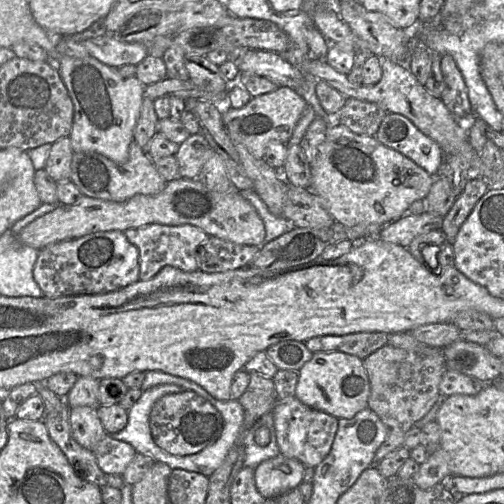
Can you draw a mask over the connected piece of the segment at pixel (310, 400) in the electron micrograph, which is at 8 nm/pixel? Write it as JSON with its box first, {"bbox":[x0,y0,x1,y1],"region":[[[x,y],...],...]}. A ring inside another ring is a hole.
{"bbox":[295,352,370,419],"region":[[[317,352],[298,371],[295,396],[310,408],[337,419],[351,419],[368,407],[370,383],[363,360],[344,352]]]}

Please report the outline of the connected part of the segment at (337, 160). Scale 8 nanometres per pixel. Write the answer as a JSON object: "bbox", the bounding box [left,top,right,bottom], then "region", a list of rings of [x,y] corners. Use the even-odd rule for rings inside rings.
{"bbox":[310,124,436,227],"region":[[[342,124],[327,128],[325,142],[310,168],[310,189],[324,202],[335,221],[347,227],[370,224],[383,227],[400,219],[414,201],[425,200],[436,178],[400,152],[380,143],[375,136],[356,134]]]}

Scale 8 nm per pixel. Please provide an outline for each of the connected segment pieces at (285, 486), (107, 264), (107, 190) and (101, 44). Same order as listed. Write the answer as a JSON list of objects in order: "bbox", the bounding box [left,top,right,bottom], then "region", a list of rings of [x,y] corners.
[{"bbox":[254,453,305,500],"region":[[[279,453],[254,469],[256,488],[265,500],[285,494],[303,482],[305,468],[299,460]]]},{"bbox":[33,231,139,298],"region":[[[122,231],[91,233],[80,238],[56,242],[39,251],[33,269],[33,278],[43,296],[58,298],[65,296],[105,294],[122,289],[139,280],[139,250],[131,244]]]},{"bbox":[70,140,167,202],"region":[[[135,140],[130,144],[127,162],[121,165],[97,152],[74,152],[70,180],[84,196],[114,202],[123,202],[137,194],[158,194],[167,183],[158,173],[152,159]]]},{"bbox":[81,36,148,68],"region":[[[108,36],[87,39],[81,44],[91,57],[112,68],[137,66],[148,55],[143,43],[125,43]]]}]

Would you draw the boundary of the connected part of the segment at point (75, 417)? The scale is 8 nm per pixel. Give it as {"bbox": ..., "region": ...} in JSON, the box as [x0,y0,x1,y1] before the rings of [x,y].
{"bbox":[69,407,107,451],"region":[[[70,407],[69,421],[73,438],[88,450],[92,451],[107,434],[98,417],[97,407]]]}

